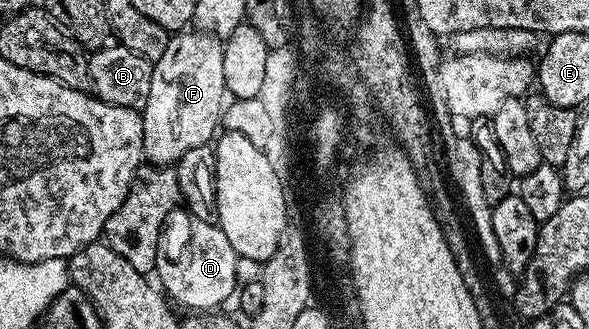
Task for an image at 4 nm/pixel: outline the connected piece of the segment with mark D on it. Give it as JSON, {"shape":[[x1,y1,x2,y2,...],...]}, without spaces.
{"shape":[[192,221,191,235,183,246,176,262,160,261,157,266,157,275,163,281,162,289,172,303,180,302,191,312,211,312,227,297,234,295,237,290,235,281,239,278,241,259,235,253,233,244,229,244,229,236,219,225,210,222]]}

